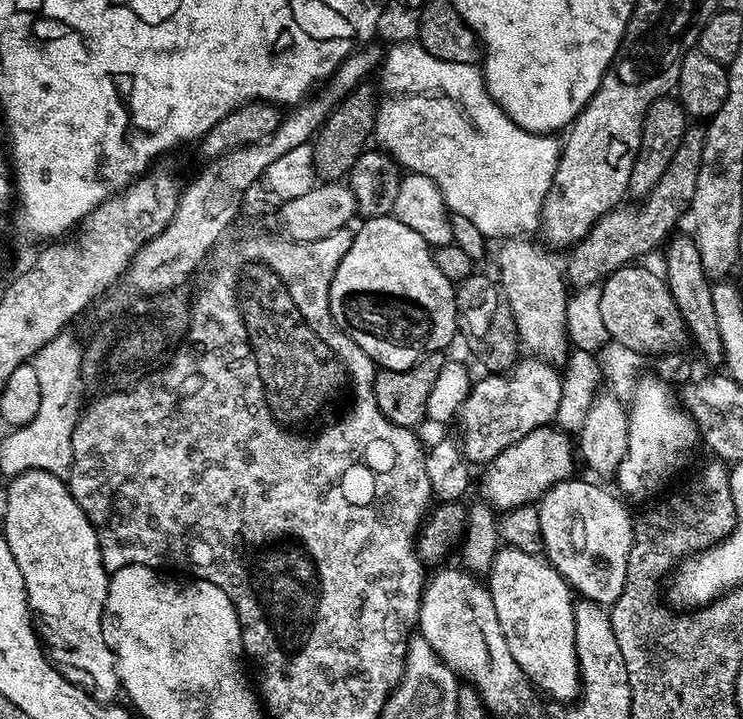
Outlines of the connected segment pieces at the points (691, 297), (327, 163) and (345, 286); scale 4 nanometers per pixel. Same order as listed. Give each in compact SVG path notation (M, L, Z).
M692 234L689 236L673 235L667 241L663 252L662 275L668 281L668 289L676 303L678 314L682 314L684 325L688 328L691 343L693 345L696 343L696 348L706 363L723 365L724 347L722 346L722 333L718 330L718 310L714 310L713 281L708 271L704 269L704 259L700 256L697 237Z
M371 83L360 84L349 96L345 96L333 108L326 122L316 132L311 141L313 168L317 177L324 182L340 182L347 177L349 170L358 162L358 158L369 147L376 126L378 92Z
M391 214L386 216L374 216L365 219L363 223L364 225L362 225L360 229L358 227L355 229L350 250L346 250L342 262L338 262L338 270L330 282L330 294L328 295L330 314L334 318L334 322L337 326L340 327L373 362L379 365L381 369L406 370L407 368L415 366L416 363L423 360L425 356L436 354L444 350L440 348L446 347L452 339L457 339L456 290L453 281L448 280L446 274L442 274L442 270L438 270L438 266L434 266L434 258L432 257L433 249L422 238L422 234L417 234L415 230L410 230L410 226L406 226Z

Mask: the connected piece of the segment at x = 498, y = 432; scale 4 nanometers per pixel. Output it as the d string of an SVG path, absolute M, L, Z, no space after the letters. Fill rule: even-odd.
M539 358L517 359L516 363L503 374L484 374L481 380L471 385L468 390L468 396L459 406L458 421L460 420L460 436L458 443L464 449L465 456L469 461L480 463L480 466L487 465L489 460L506 446L514 446L526 434L534 430L551 425L557 419L559 414L559 403L562 402L562 376L553 365L547 360Z

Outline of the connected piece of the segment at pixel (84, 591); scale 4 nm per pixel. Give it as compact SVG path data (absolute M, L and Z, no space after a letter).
M31 468L22 474L11 477L8 488L8 497L4 500L4 532L2 539L10 546L10 554L14 558L14 562L18 562L18 570L24 579L24 591L28 593L28 602L33 613L45 616L54 627L60 631L60 636L76 651L76 660L80 663L80 668L86 675L92 679L94 695L101 702L112 702L117 695L121 695L120 675L118 674L118 666L116 665L116 655L112 653L112 648L108 645L108 641L104 639L104 603L108 597L108 577L110 575L104 566L104 560L100 556L100 543L96 537L94 526L86 518L86 514L82 510L82 506L78 506L78 502L72 496L72 492L68 489L67 483L61 477L56 476L53 472L47 472L41 468Z

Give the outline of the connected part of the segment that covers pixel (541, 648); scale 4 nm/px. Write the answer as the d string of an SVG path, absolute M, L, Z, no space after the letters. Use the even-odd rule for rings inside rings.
M501 547L493 558L492 568L489 569L486 575L486 587L488 593L492 595L492 601L494 602L494 610L498 610L498 622L502 626L502 634L506 634L506 646L510 646L510 654L514 654L514 662L518 662L518 666L528 677L529 681L537 689L540 688L548 696L553 696L556 700L568 700L572 702L579 697L580 694L580 663L576 657L576 623L574 622L574 614L576 609L574 607L574 592L569 587L567 581L560 576L558 570L552 567L547 559L541 558L534 553L527 553L523 550L518 550L511 547Z

